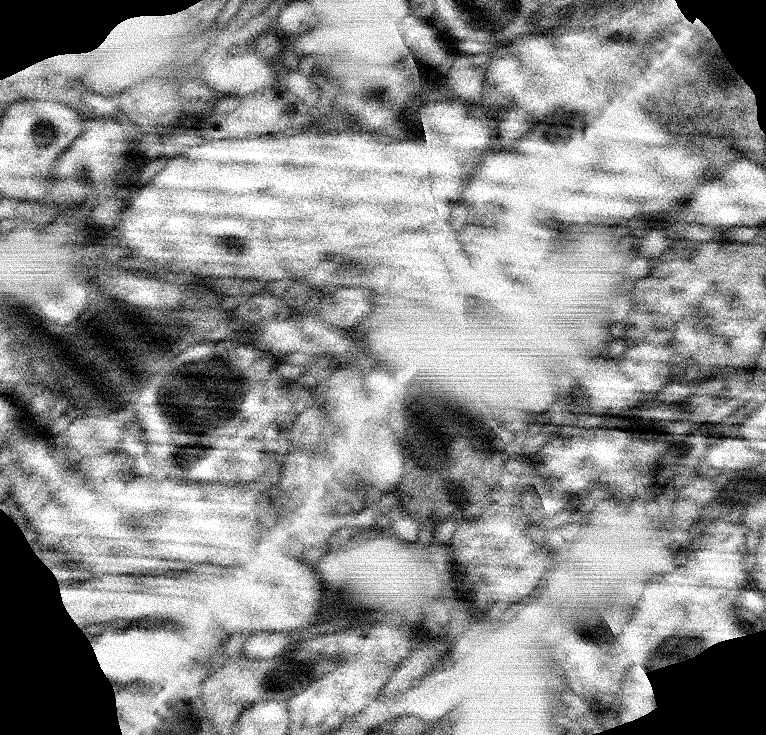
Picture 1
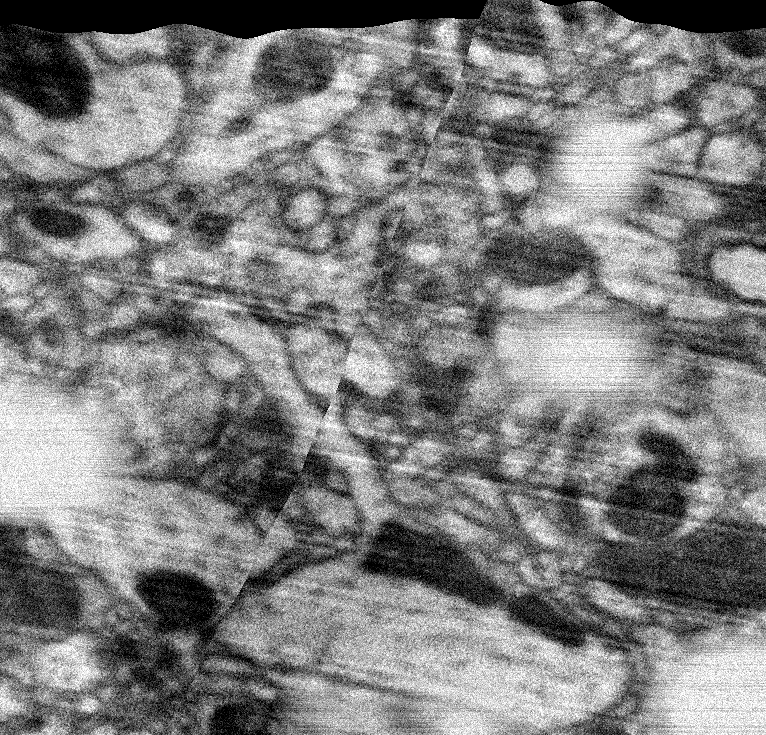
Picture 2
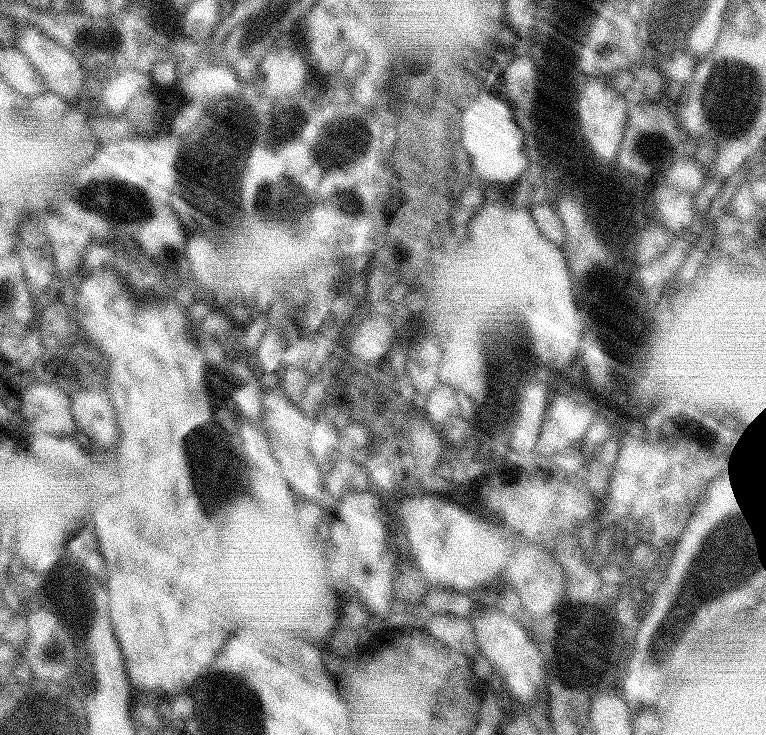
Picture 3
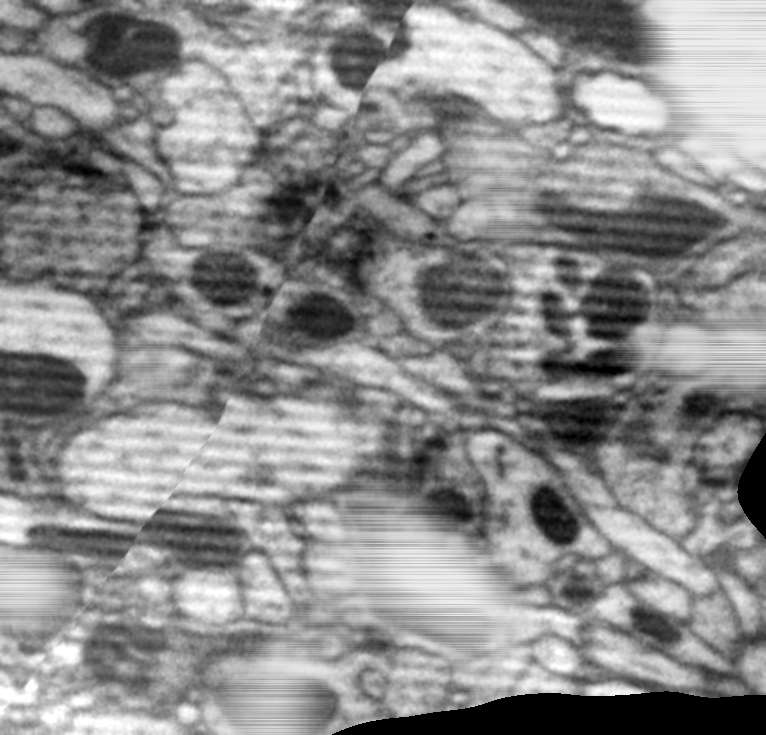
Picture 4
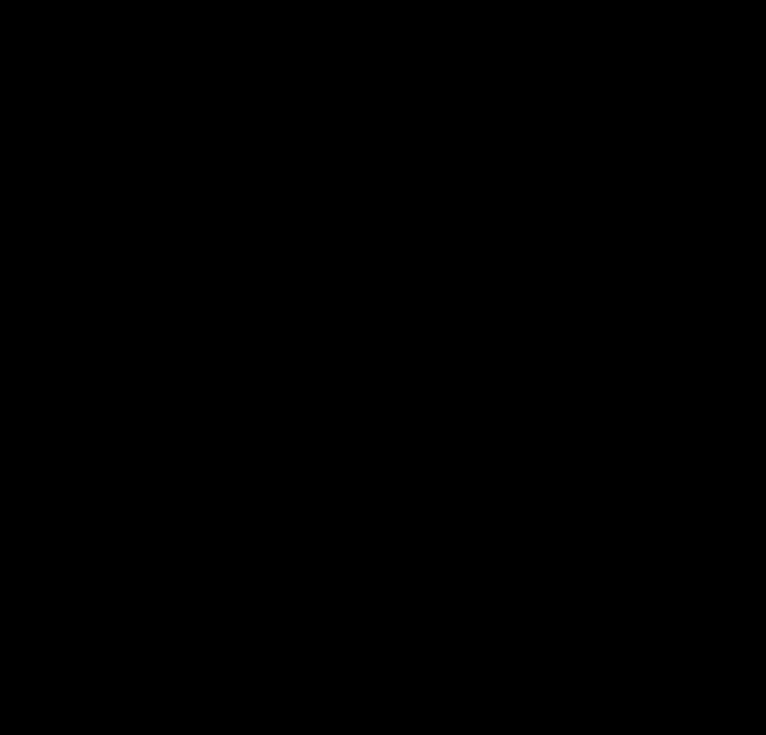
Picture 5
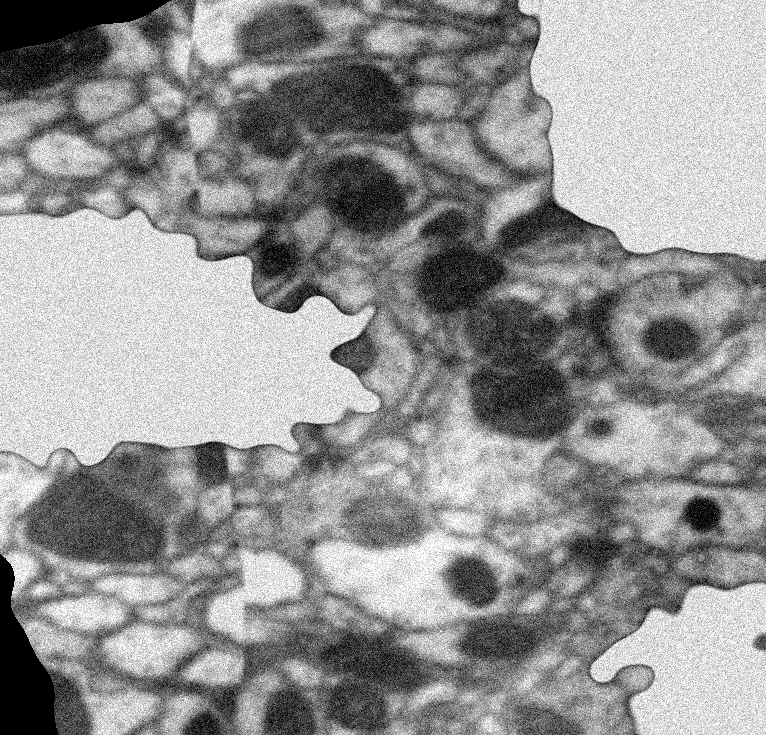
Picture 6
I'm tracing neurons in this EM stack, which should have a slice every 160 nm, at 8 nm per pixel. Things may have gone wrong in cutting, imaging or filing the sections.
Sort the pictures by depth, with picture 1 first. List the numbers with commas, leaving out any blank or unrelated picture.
1, 2, 3, 4, 6

